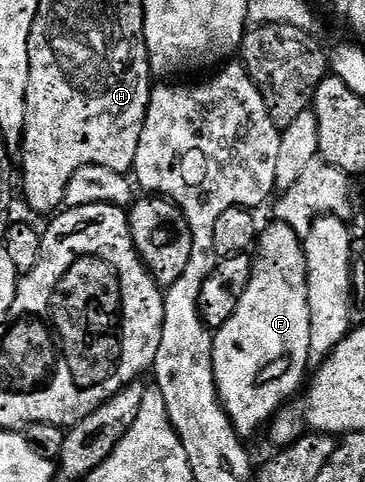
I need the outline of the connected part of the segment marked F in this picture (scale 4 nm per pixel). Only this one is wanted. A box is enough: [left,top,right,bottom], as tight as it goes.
[212,221,310,440]

